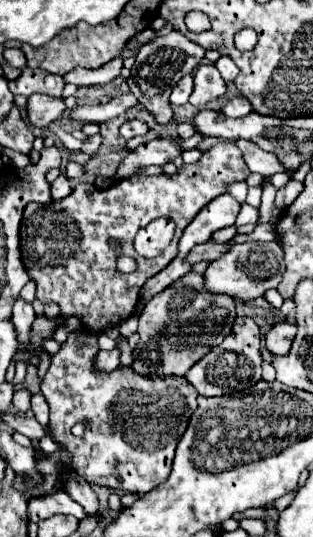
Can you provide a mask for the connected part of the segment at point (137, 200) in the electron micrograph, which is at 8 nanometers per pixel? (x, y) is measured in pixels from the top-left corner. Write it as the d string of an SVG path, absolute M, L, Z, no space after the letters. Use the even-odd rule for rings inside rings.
M218 142L210 150L206 150L198 162L184 164L176 174L160 174L160 176L132 176L124 180L116 180L112 186L100 190L98 186L92 186L88 182L78 184L72 194L64 200L52 200L50 204L36 204L30 202L24 208L22 224L20 224L20 250L22 250L22 264L28 272L28 276L36 282L36 298L42 304L56 302L60 306L62 316L76 316L82 326L92 334L104 334L110 328L120 326L124 320L132 316L136 310L140 288L148 278L162 272L178 254L178 240L184 232L184 228L192 222L192 218L218 194L226 192L226 186L230 182L246 180L248 168L242 160L240 150L234 142ZM156 218L170 218L176 224L176 234L172 238L172 244L156 256L154 260L142 258L136 254L132 242L140 228L150 224ZM108 238L120 238L122 242L122 254L132 256L138 262L138 268L130 276L122 276L116 270L116 258L118 254L108 246Z

